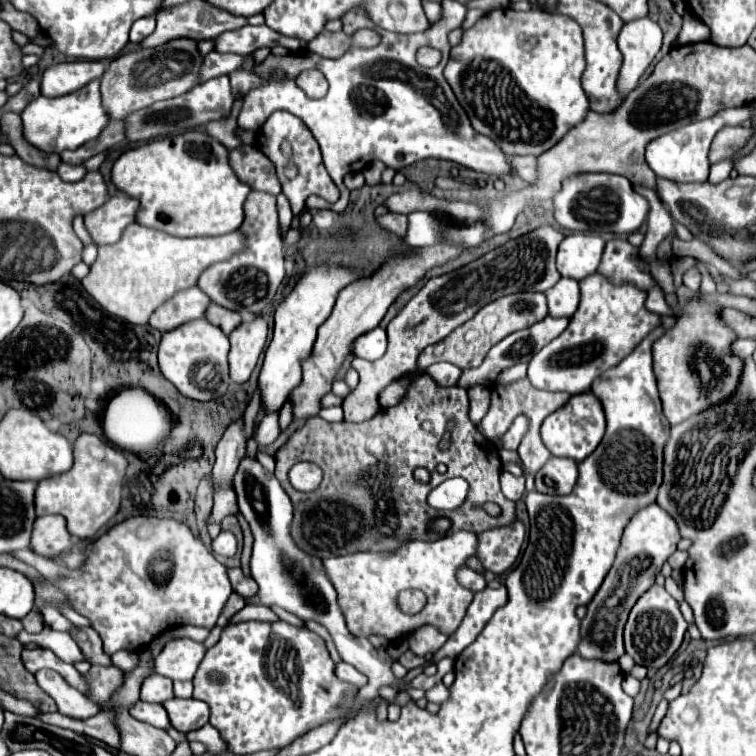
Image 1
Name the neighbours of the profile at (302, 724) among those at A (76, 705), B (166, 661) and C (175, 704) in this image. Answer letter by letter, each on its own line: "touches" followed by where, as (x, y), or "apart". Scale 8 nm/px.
A: apart
B: touches (200, 664)
C: touches (206, 703)

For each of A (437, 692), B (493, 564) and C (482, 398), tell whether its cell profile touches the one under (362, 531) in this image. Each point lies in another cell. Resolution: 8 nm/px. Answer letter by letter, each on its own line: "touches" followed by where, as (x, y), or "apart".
A: apart
B: touches (498, 527)
C: touches (468, 410)

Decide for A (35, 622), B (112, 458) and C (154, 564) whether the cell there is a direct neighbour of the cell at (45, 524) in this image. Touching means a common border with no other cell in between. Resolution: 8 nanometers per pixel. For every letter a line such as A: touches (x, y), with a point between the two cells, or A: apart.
A: apart
B: touches (65, 520)
C: touches (40, 554)

